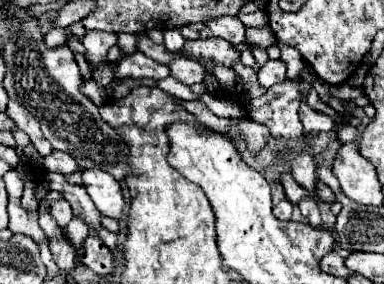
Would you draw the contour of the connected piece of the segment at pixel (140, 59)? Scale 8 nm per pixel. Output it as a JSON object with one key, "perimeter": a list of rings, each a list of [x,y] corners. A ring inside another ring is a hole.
{"perimeter":[[[135,52],[131,58],[125,58],[117,64],[115,68],[115,76],[117,78],[153,78],[153,80],[161,80],[167,78],[171,74],[167,64],[159,64],[151,58],[147,58],[145,54]]]}

